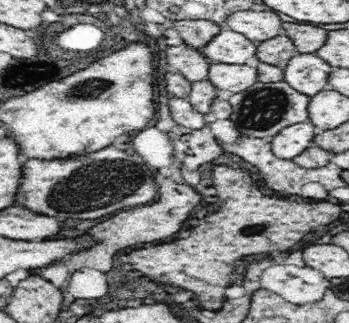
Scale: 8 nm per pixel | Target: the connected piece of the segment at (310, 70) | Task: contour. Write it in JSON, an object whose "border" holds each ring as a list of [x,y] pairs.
{"border":[[[316,53],[296,54],[283,69],[283,80],[296,91],[312,97],[328,87],[332,70],[333,67]]]}

